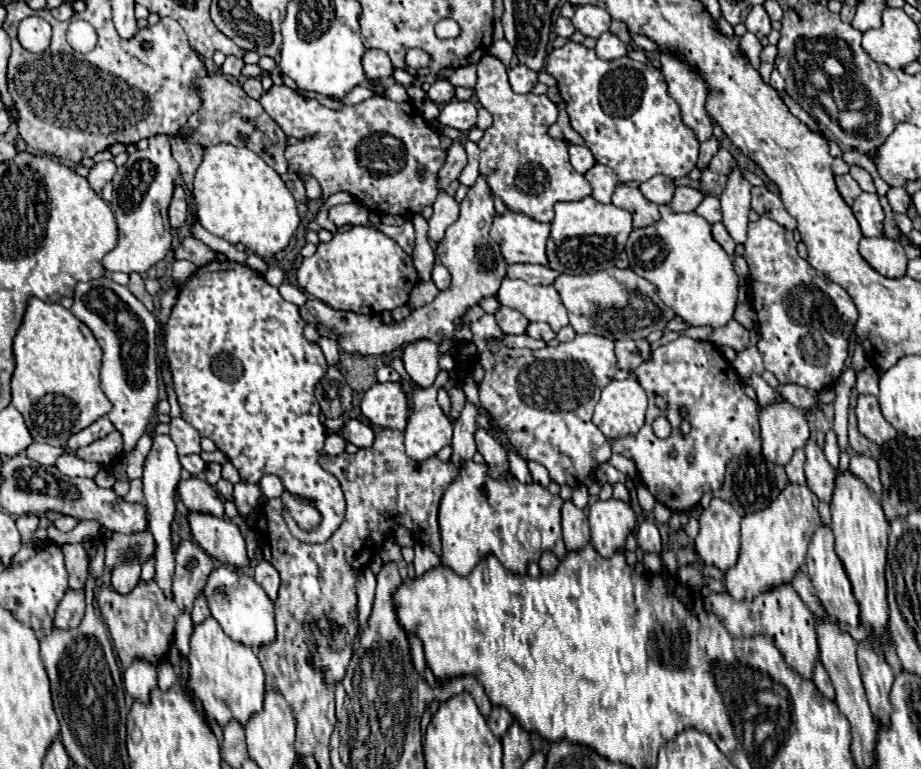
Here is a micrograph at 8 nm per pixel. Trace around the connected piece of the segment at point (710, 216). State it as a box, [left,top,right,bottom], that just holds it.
[696,195,722,223]

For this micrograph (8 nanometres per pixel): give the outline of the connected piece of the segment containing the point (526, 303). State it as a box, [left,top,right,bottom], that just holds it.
[496,279,568,333]

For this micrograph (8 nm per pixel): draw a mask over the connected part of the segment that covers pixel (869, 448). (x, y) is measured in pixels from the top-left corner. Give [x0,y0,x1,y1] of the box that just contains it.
[848,388,878,459]

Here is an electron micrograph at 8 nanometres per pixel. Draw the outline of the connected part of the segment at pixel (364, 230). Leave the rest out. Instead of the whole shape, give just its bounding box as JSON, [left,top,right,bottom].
[298,227,418,315]

